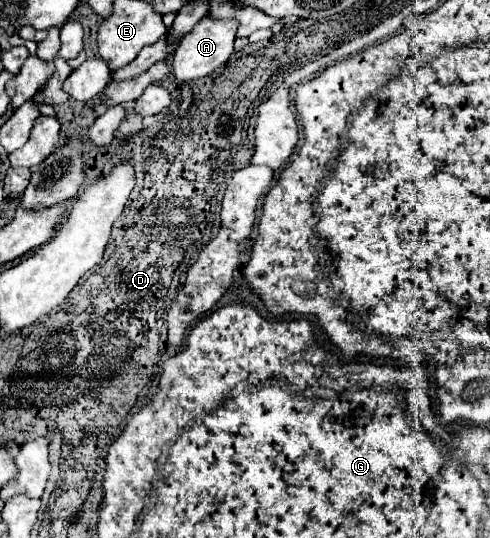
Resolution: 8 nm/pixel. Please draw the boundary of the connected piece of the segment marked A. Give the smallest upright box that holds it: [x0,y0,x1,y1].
[172,16,238,80]

